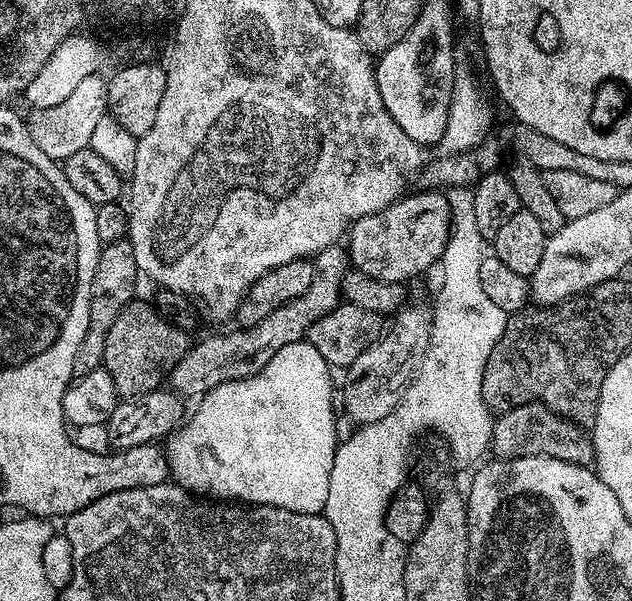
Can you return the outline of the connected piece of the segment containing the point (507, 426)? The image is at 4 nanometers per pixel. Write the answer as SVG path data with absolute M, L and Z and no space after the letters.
M542 402L520 404L494 418L494 431L490 437L490 450L495 459L544 456L564 460L568 464L590 466L594 460L594 439L583 427L561 418Z

